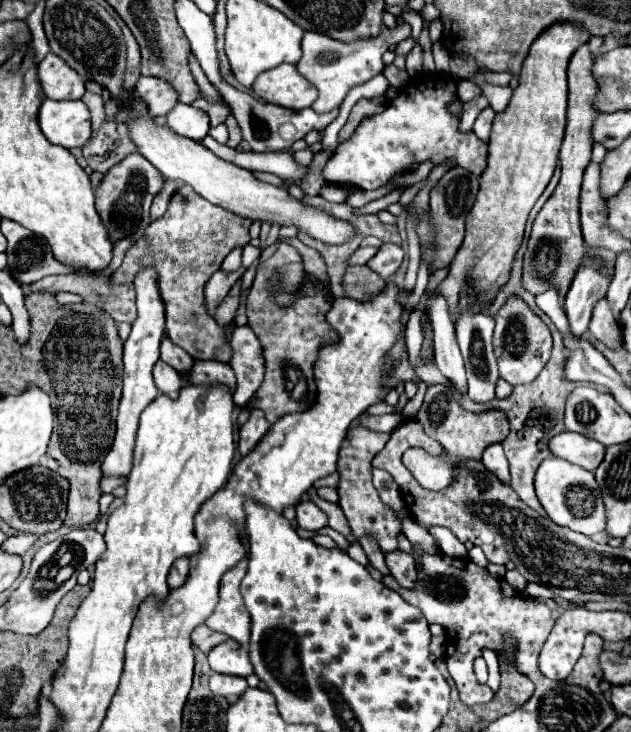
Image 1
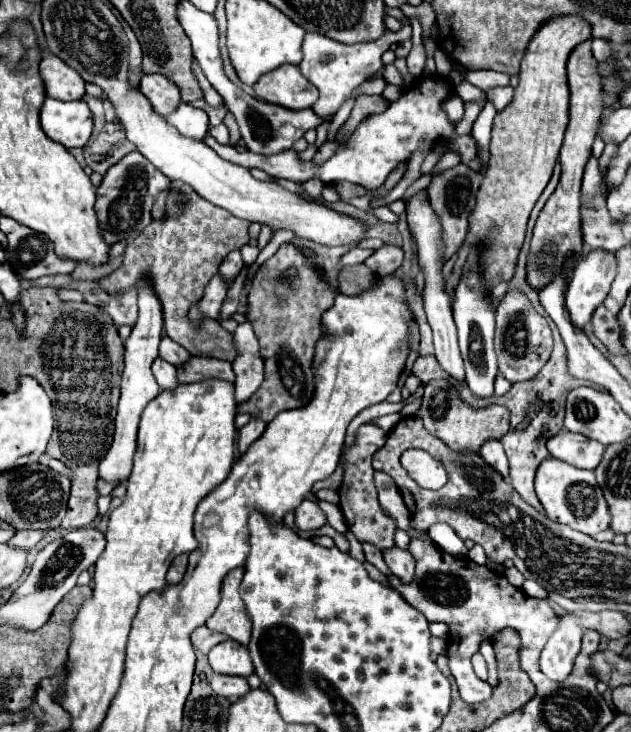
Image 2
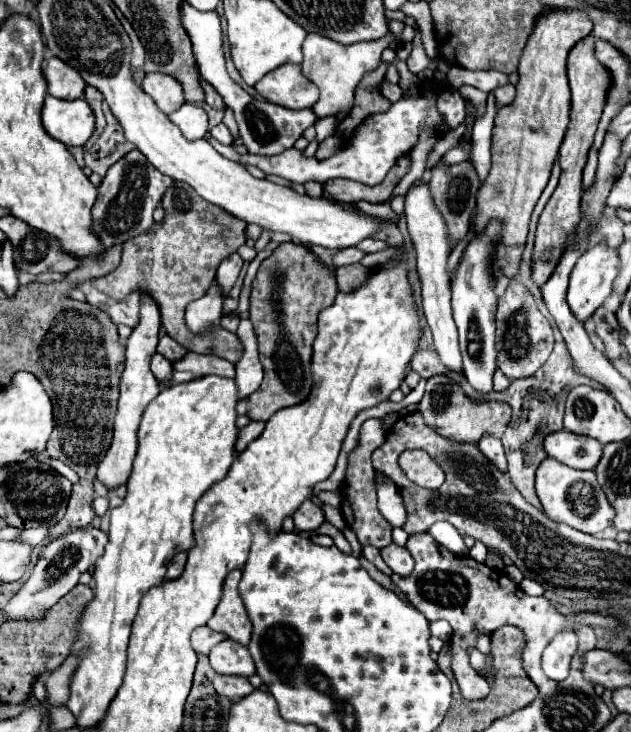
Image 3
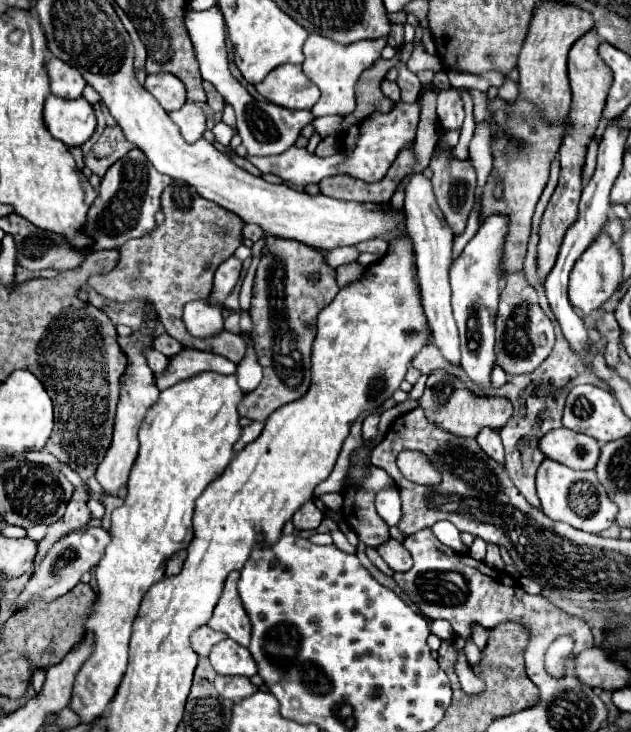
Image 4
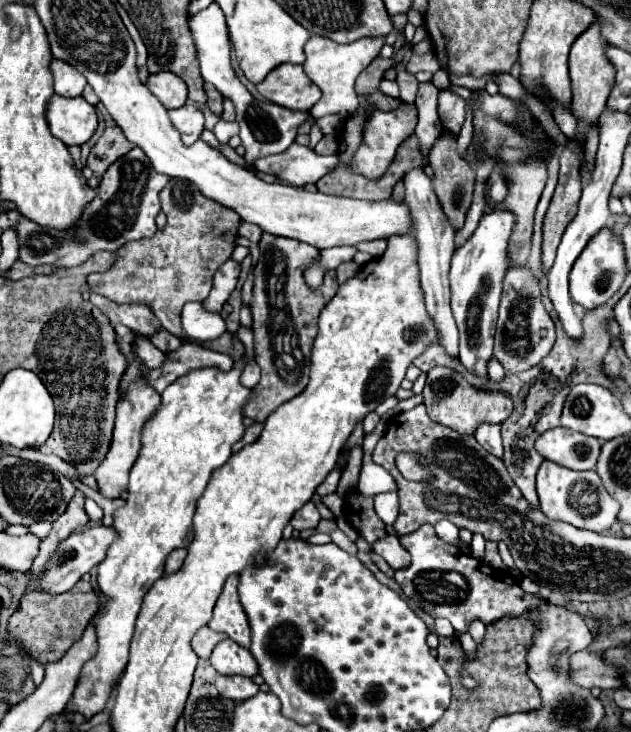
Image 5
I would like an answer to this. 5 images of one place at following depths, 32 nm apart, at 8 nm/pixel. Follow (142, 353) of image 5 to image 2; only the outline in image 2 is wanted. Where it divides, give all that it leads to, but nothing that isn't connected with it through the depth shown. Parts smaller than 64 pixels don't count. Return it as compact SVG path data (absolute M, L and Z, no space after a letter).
M160 356L152 362L152 372L162 390L172 390L178 386L176 368L172 368L172 364L168 364L166 360L160 360Z

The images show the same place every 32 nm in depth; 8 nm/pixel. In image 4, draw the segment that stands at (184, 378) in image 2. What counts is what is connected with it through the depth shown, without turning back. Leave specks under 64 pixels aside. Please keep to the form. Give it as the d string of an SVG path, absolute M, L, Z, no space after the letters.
M186 346L176 356L168 358L168 368L164 370L164 376L154 374L154 380L156 380L158 390L164 390L164 388L176 384L178 380L184 380L184 378L188 378L196 372L204 372L204 370L232 374L232 372L236 372L236 364L230 362L226 356Z

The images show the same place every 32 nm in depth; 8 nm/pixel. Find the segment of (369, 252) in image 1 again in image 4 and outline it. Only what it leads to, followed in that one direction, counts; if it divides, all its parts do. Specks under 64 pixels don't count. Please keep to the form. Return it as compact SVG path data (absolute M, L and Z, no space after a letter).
M350 246L350 248L332 248L332 250L326 250L326 256L324 256L324 264L328 264L330 268L338 268L340 264L348 264L348 262L354 262L358 258L358 248Z

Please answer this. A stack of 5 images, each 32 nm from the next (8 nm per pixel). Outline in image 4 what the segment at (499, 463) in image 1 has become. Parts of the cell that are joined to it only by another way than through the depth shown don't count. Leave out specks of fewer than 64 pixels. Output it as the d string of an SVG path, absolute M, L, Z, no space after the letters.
M484 428L484 432L480 432L480 436L476 436L480 448L494 460L498 460L500 464L504 462L504 448L502 448L502 440L500 440L500 432L492 432L490 428Z

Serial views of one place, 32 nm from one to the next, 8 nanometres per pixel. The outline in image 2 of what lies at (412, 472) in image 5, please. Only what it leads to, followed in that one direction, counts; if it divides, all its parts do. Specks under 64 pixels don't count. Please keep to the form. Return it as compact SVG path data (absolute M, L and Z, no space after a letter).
M416 460L416 474L408 474L412 476L412 480L416 480L416 484L420 484L422 488L428 490L438 490L446 484L446 470L440 462L436 460Z

